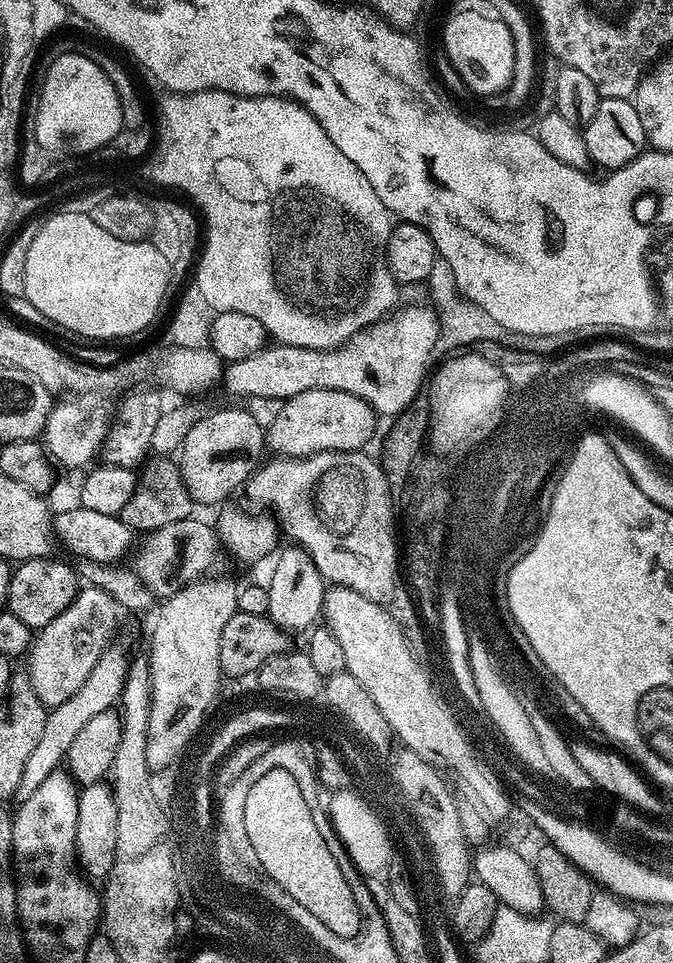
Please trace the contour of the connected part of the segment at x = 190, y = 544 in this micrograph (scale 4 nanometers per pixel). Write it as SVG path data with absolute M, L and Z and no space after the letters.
M189 518L178 522L171 522L161 529L154 529L139 541L138 551L135 553L135 572L152 592L153 597L163 598L173 596L176 589L183 588L186 584L191 584L194 580L194 572L198 568L204 572L204 566L210 554L210 546L218 546L218 536L213 525L203 524L196 518Z

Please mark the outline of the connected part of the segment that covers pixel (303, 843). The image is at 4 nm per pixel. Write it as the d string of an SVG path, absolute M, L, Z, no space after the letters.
M272 769L250 786L246 797L245 828L247 847L262 869L263 875L277 884L299 905L328 926L336 935L356 936L360 933L358 905L346 886L346 878L326 850L324 832L312 818L312 807L299 784L286 770Z

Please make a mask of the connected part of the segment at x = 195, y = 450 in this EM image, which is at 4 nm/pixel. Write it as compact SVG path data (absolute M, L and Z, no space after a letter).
M244 406L220 408L202 417L196 425L193 423L178 449L178 467L189 498L197 505L216 504L226 499L235 488L243 489L254 465L261 459L260 448L262 452L265 436L265 429L260 428Z

